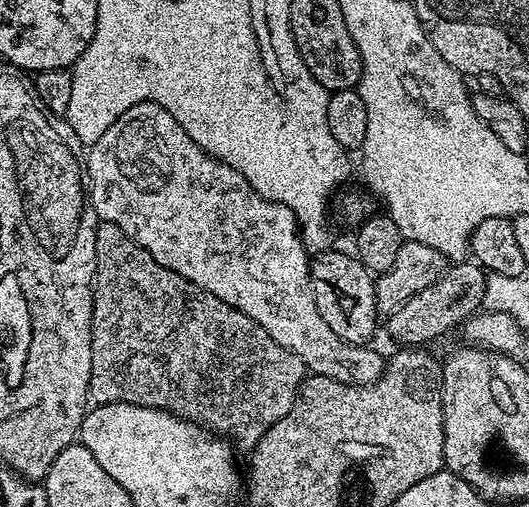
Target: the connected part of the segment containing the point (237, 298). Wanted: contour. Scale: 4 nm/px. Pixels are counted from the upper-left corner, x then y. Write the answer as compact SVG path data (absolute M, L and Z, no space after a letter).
M138 103L125 109L125 113L121 113L121 117L117 117L117 121L113 121L113 125L109 125L109 129L105 129L105 133L101 133L101 137L90 146L88 151L91 152L88 155L86 152L85 155L85 175L89 180L89 202L92 209L95 210L96 216L102 222L117 225L134 243L144 247L158 263L165 265L165 269L173 269L173 273L185 277L190 283L209 293L221 297L221 301L233 305L241 313L245 313L250 319L257 321L257 325L261 325L261 329L265 329L265 333L269 333L269 337L273 337L273 341L277 341L277 345L281 345L297 357L301 357L304 368L311 375L329 377L333 381L341 381L345 385L369 385L382 377L385 359L382 359L375 351L363 351L367 349L354 343L345 342L341 337L337 337L337 333L333 333L333 329L329 329L329 325L325 325L325 321L317 309L317 301L313 297L311 259L307 248L303 246L303 238L299 236L299 223L295 220L295 215L285 205L263 199L261 193L257 193L253 189L253 185L249 185L249 181L245 181L245 177L241 177L241 173L237 173L237 169L233 169L219 159L214 159L209 153L205 153L201 149L201 145L197 145L197 141L193 141L193 137L189 137L189 133L185 133L185 129L181 129L181 125L177 125L177 121L173 121L173 117L169 117L169 113L165 109L161 109L161 105Z

